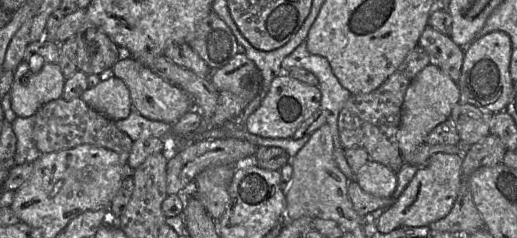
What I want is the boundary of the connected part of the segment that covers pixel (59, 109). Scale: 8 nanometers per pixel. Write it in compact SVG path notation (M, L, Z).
M62 98L41 106L35 113L33 139L41 154L71 149L90 144L116 152L122 163L128 163L134 141L115 126L115 122L88 106L82 98L66 101Z

